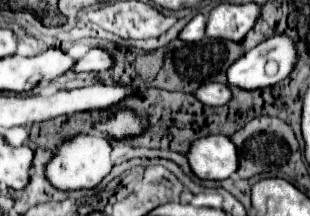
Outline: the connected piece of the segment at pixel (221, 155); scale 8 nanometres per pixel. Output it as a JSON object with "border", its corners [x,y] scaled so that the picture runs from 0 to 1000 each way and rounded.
{"border":[[[665,630],[632,648],[600,731],[645,833],[729,833],[774,769],[768,694],[729,630]]]}

